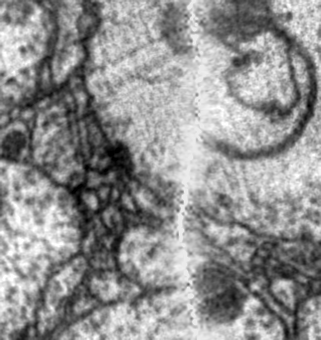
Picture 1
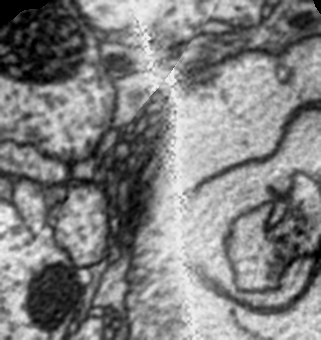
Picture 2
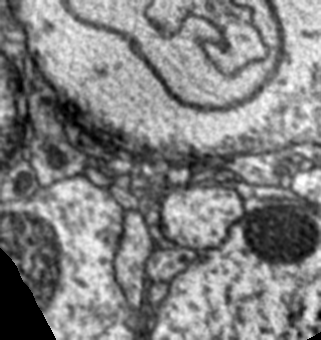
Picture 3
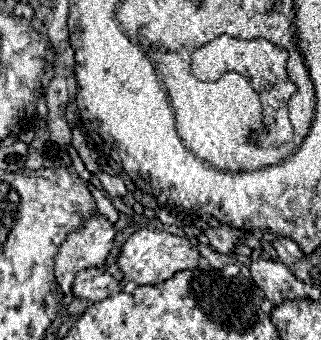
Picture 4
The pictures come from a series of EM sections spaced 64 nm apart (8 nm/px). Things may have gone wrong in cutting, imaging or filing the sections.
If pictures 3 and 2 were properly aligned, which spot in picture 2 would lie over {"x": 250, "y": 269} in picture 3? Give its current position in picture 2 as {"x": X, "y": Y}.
{"x": 27, "y": 262}

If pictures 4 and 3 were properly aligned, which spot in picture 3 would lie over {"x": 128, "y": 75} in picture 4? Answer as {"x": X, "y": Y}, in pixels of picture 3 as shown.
{"x": 99, "y": 56}

